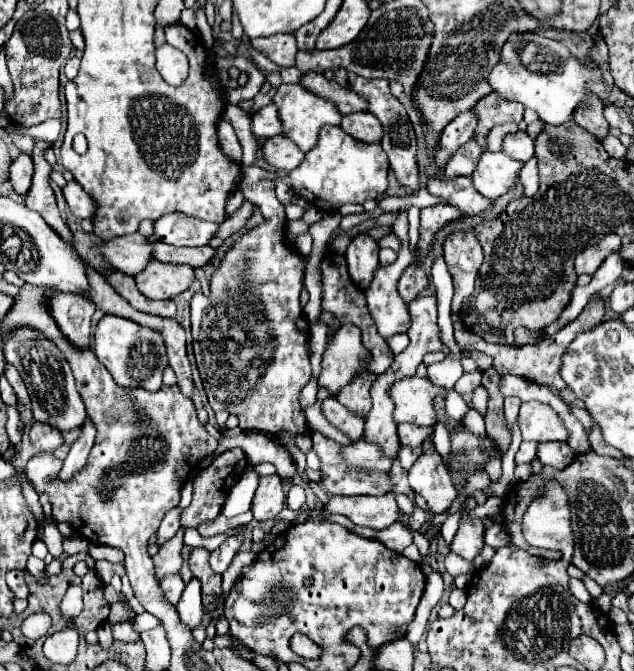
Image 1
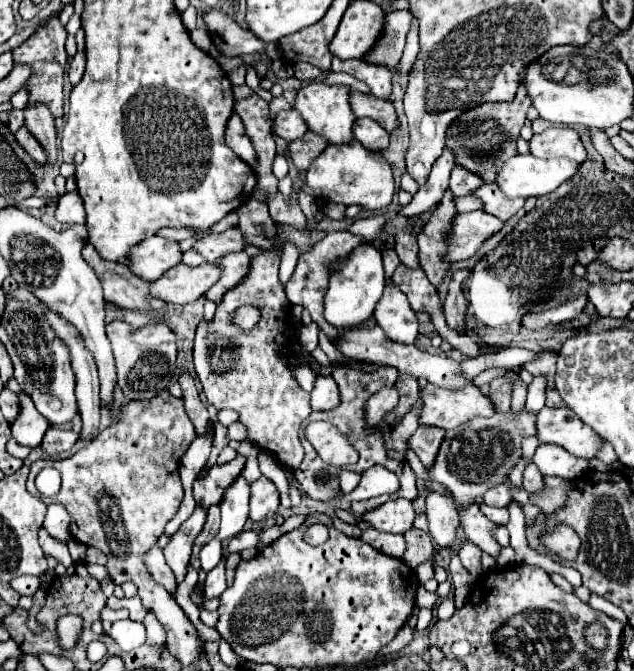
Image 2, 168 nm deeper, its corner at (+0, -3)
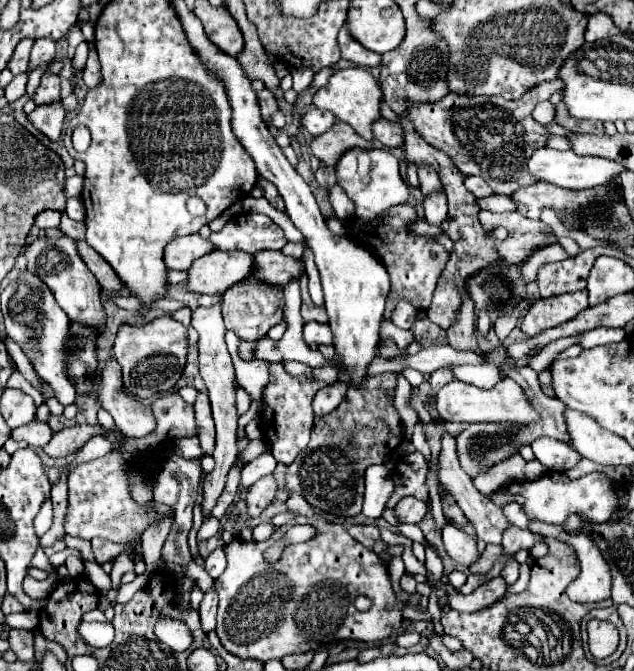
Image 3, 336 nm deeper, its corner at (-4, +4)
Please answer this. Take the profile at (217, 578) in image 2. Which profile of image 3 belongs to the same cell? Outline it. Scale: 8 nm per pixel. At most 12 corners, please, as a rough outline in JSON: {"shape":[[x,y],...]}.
{"shape":[[215,585],[201,601],[201,627],[215,629],[217,595]]}

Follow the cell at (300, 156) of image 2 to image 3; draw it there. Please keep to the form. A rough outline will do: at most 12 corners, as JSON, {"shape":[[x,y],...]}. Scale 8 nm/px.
{"shape":[[335,123],[313,137],[311,153],[323,165],[335,165],[343,151],[373,143],[347,123]]}

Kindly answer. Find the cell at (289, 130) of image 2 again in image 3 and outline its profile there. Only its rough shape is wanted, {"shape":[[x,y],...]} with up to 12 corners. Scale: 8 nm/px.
{"shape":[[317,107],[301,117],[301,127],[311,135],[325,133],[335,115]]}

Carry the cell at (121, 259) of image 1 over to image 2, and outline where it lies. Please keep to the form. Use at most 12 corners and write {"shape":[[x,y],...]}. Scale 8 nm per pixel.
{"shape":[[151,236],[127,266],[153,282],[183,260],[177,240]]}

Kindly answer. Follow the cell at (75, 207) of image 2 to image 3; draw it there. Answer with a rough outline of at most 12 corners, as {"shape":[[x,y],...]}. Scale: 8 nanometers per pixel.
{"shape":[[43,211],[35,225],[41,229],[57,227],[59,211]]}

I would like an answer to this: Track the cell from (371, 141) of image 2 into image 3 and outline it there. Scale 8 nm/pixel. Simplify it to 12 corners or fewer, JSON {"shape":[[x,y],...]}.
{"shape":[[379,117],[373,137],[383,147],[403,145],[401,127]]}

